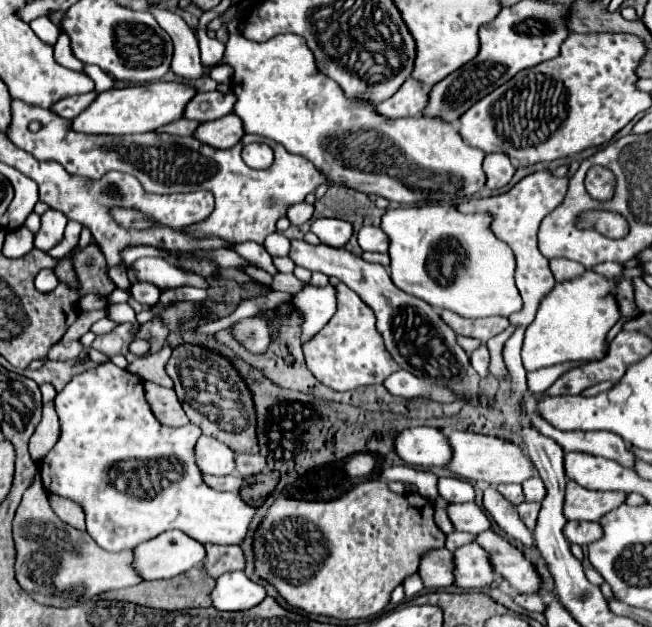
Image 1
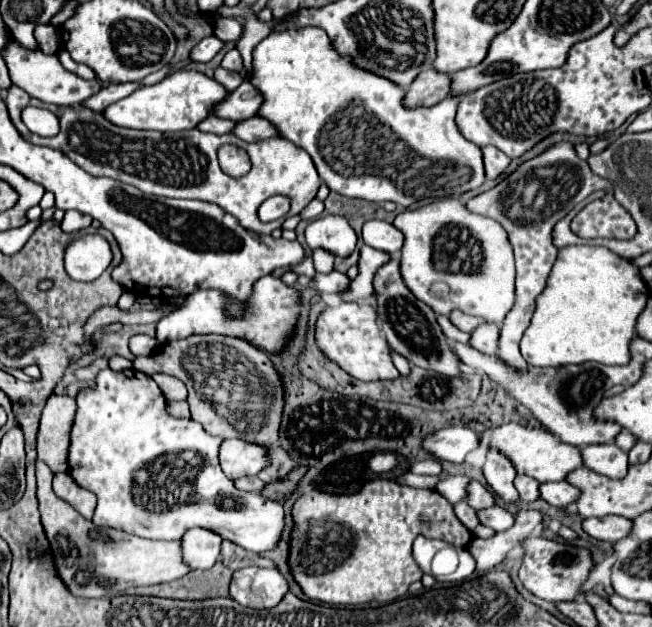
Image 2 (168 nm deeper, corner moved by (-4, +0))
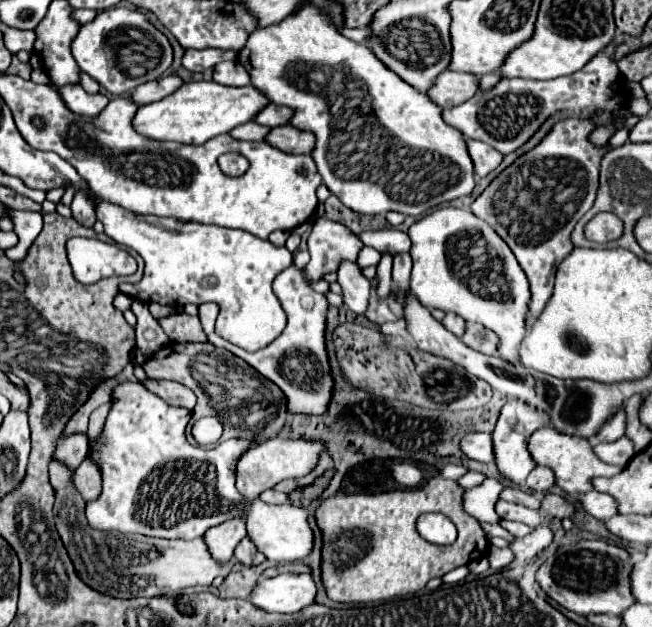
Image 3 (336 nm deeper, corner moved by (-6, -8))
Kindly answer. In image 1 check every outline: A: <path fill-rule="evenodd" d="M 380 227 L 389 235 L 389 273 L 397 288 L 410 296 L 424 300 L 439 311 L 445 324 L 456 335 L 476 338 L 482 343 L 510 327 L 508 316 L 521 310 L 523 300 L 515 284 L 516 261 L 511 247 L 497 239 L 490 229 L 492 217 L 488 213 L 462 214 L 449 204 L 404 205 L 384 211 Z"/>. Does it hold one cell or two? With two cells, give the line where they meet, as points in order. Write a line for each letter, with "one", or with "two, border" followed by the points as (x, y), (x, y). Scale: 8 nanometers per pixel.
A: two, border (439, 311), (441, 309), (450, 309), (460, 315), (472, 318), (491, 315), (507, 317)

